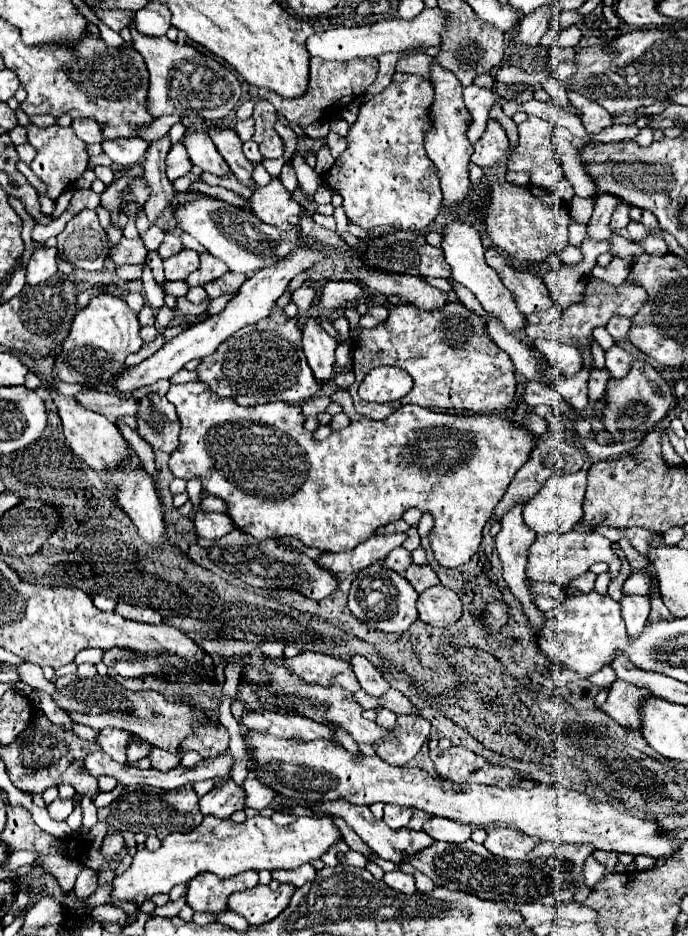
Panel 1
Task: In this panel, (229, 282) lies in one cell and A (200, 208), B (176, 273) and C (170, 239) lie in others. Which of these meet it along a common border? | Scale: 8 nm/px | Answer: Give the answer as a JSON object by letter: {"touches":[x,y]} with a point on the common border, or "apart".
{"A":{"touches":[237,273]},"B":"apart","C":"apart"}

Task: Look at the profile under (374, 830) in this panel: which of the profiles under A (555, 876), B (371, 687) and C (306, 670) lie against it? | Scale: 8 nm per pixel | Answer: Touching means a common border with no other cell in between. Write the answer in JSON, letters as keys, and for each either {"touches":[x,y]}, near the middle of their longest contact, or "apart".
{"A":{"touches":[417,851]},"B":"apart","C":"apart"}

